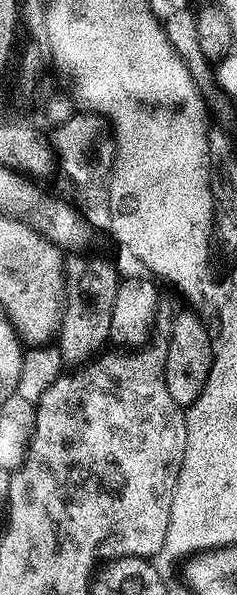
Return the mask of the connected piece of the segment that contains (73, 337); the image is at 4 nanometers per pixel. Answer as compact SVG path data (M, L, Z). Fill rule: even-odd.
M73 252L65 258L65 314L61 318L59 347L69 364L84 364L106 349L119 281L116 268L107 259L85 253L89 252Z

